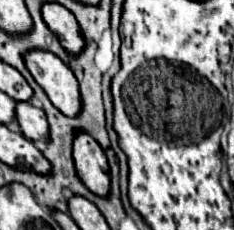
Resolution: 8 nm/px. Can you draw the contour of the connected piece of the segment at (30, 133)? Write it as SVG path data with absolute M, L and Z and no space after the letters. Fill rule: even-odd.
M18 103L16 105L16 117L18 125L22 129L22 135L26 135L32 141L48 141L50 129L46 113L30 103Z

